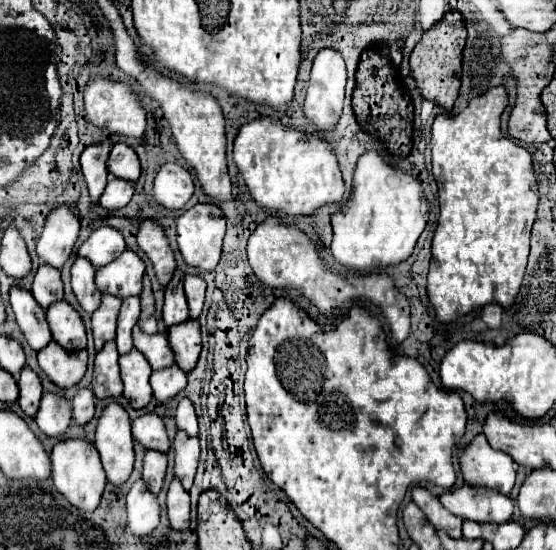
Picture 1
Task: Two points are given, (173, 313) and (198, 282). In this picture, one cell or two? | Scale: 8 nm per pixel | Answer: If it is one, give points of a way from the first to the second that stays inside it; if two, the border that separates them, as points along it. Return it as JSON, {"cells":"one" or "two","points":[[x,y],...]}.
{"cells":"two","points":[[186,276],[184,281],[184,291],[187,297],[189,314],[191,318]]}

